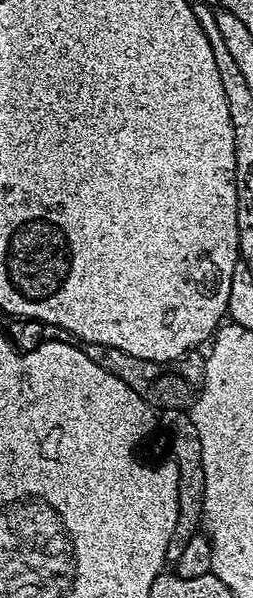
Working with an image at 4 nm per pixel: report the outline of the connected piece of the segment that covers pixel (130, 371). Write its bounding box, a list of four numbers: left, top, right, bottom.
[78,340,205,414]

